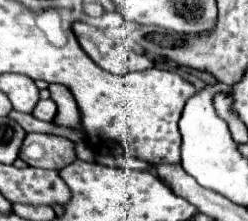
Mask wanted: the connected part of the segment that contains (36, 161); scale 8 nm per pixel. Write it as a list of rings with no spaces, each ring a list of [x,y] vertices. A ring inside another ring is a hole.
[[[26,134],[20,148],[20,158],[28,166],[60,170],[76,160],[76,152],[74,142],[68,138],[54,134]]]

